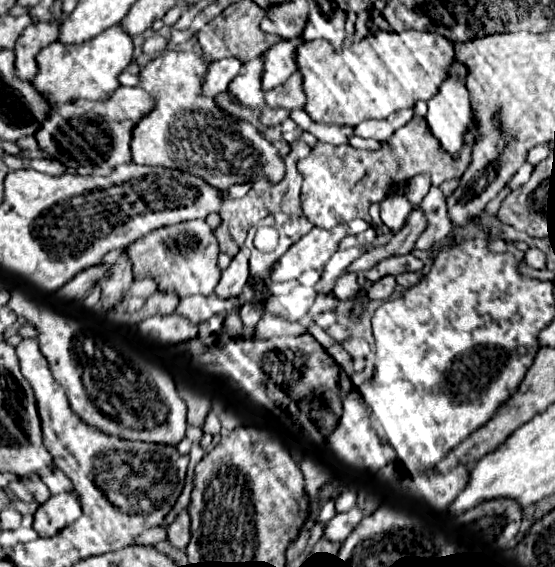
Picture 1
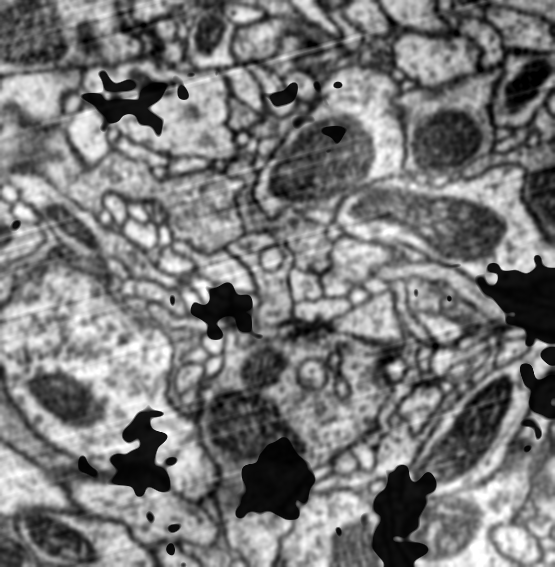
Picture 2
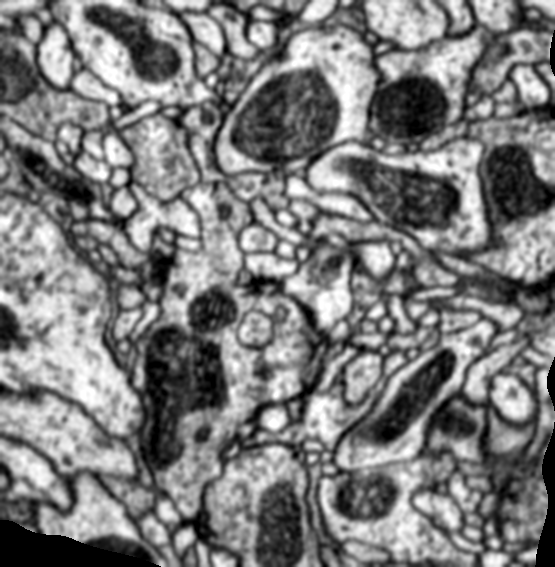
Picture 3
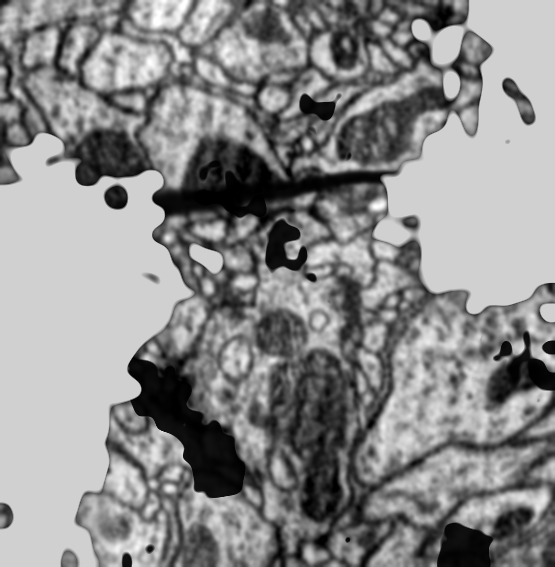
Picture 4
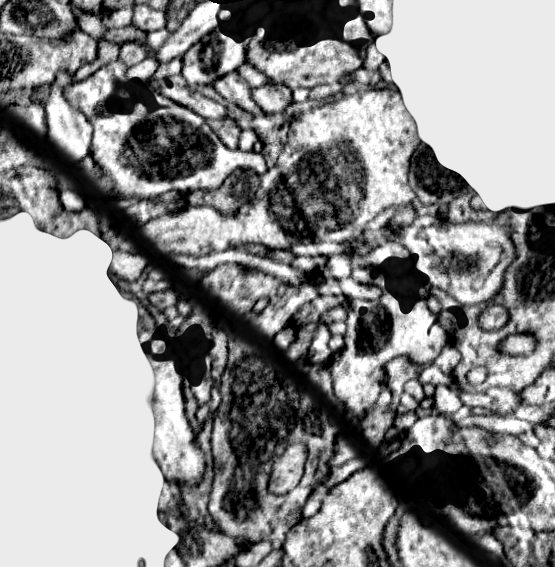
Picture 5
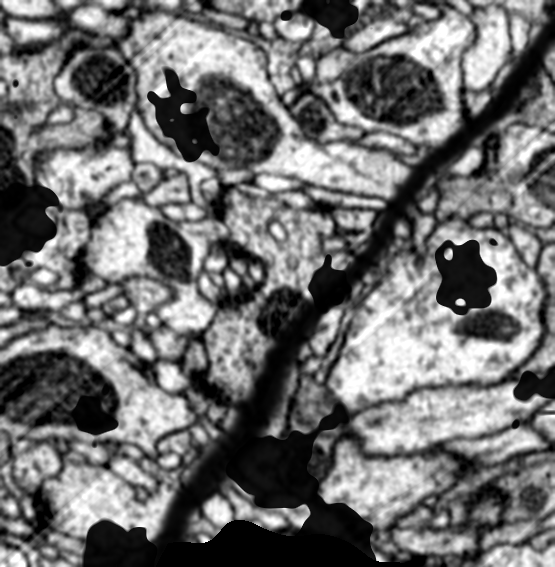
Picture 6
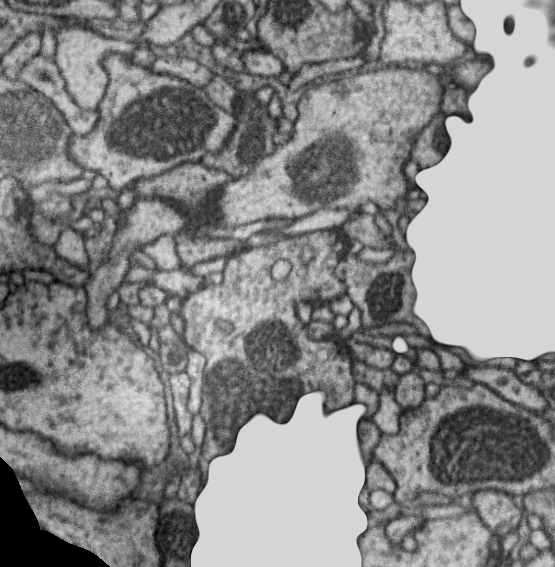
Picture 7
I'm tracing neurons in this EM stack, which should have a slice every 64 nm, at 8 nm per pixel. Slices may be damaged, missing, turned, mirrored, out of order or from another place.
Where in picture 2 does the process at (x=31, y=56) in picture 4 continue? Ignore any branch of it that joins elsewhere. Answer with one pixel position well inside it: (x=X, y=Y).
(x=524, y=33)

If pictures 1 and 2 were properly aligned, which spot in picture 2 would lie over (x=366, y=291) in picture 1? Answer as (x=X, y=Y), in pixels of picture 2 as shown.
(x=176, y=315)

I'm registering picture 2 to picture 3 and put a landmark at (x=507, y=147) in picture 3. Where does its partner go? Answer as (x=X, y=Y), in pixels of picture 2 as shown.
(x=547, y=170)

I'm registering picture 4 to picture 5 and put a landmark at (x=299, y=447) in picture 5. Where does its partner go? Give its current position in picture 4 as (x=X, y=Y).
(x=269, y=441)

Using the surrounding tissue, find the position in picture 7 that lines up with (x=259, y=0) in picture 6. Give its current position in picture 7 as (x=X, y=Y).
(x=302, y=46)

